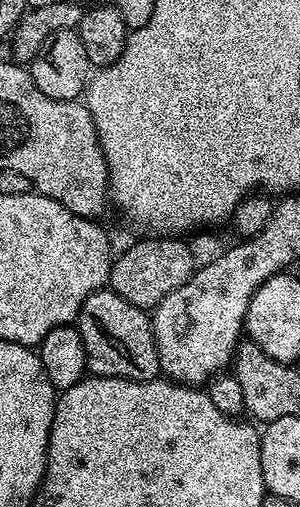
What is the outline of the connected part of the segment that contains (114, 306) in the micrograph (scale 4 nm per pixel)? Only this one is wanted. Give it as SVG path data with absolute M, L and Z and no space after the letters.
M110 287L98 289L85 299L77 318L77 328L85 343L88 370L94 376L124 377L127 381L154 381L160 376L152 318Z

